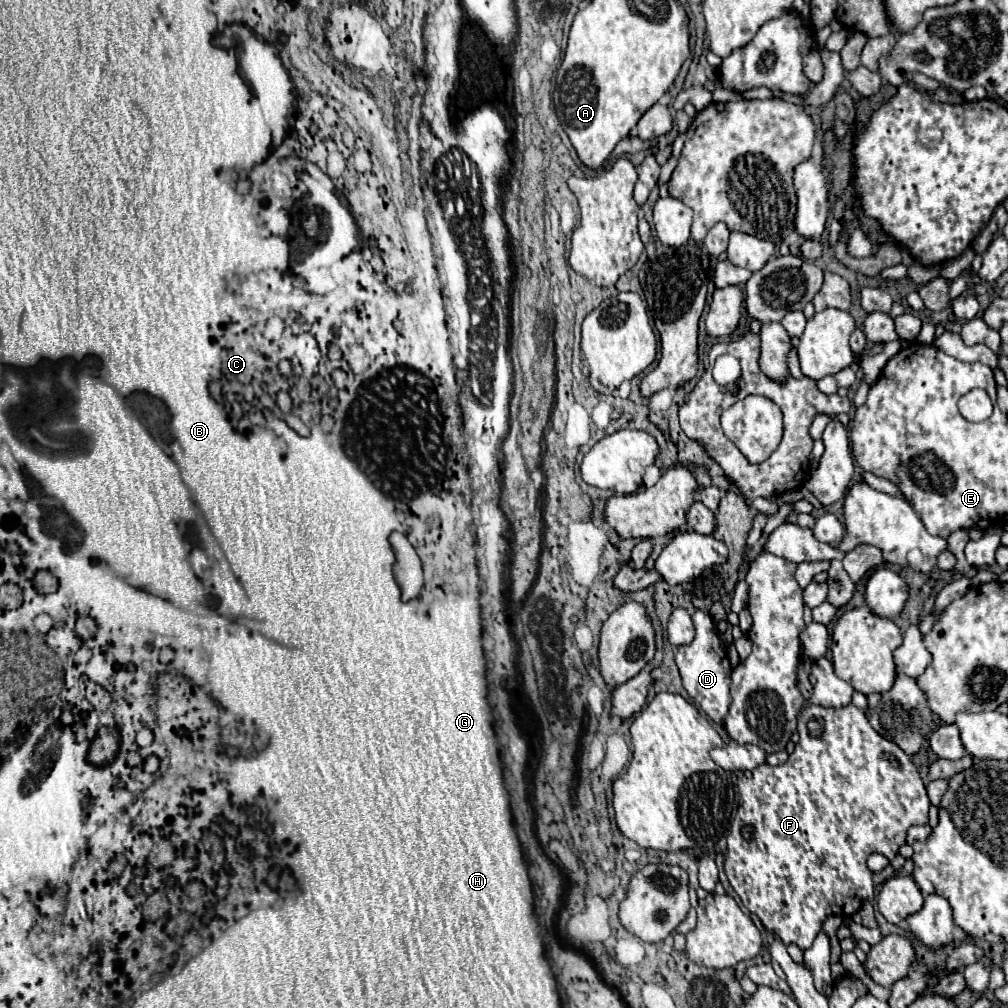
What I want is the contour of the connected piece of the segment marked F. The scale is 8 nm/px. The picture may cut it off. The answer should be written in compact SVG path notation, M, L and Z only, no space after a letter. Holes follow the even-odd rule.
M812 704L804 708L798 718L798 734L800 740L796 750L784 764L760 764L760 768L752 770L750 778L738 778L736 786L742 804L728 832L724 870L742 904L762 920L768 932L778 934L784 944L794 942L806 950L812 946L812 940L820 932L826 916L856 914L862 902L872 900L876 896L876 888L894 876L894 868L890 864L884 872L874 874L866 866L866 860L870 854L878 852L892 862L898 848L906 842L908 828L928 822L930 800L912 760L900 746L884 740L884 736L868 724L866 714L854 704L844 708L824 708ZM810 718L822 720L820 736L810 736L806 726ZM882 752L894 754L902 768L894 768L890 760L880 756ZM744 824L754 826L752 840L742 838L740 830Z

